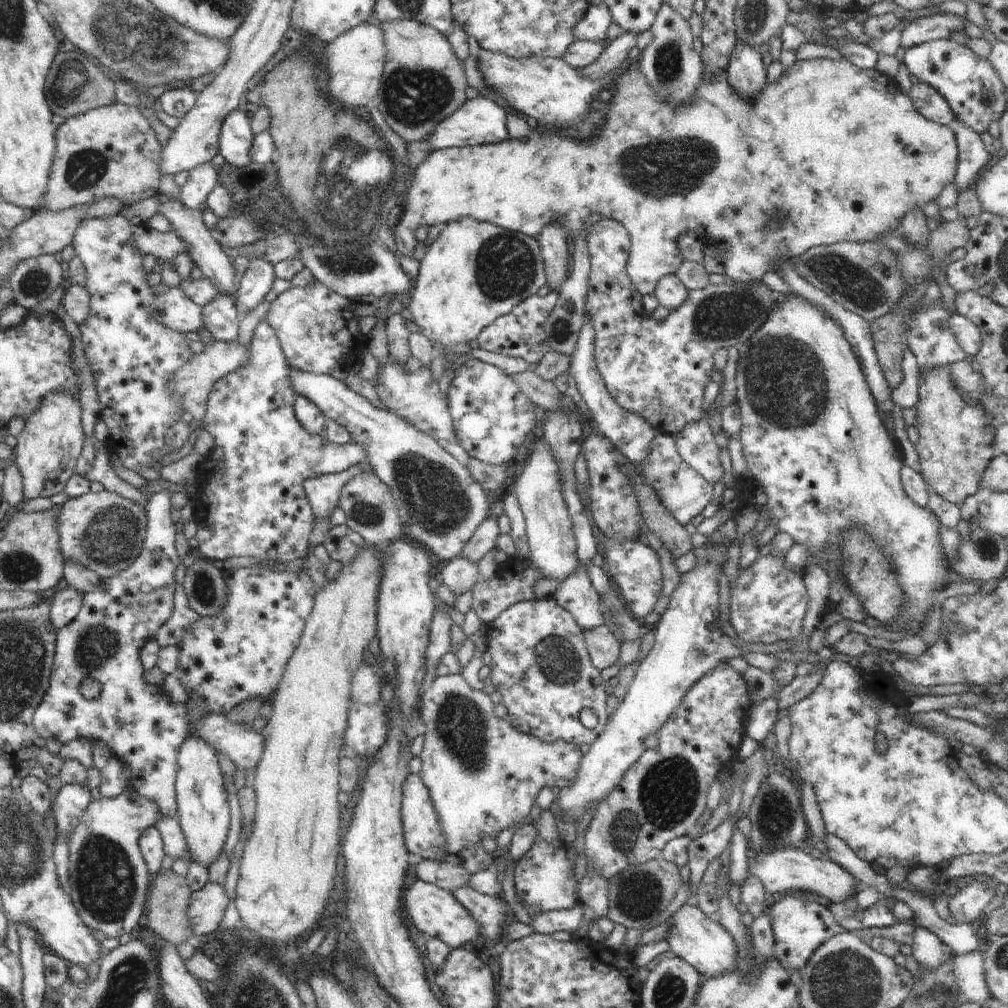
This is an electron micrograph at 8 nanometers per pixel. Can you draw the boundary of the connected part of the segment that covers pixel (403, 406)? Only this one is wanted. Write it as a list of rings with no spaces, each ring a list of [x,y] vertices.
[[[411,353],[402,364],[390,357],[390,354],[384,364],[378,363],[378,372],[370,382],[375,386],[374,392],[377,393],[384,409],[408,421],[414,428],[431,436],[440,444],[455,442],[455,428],[447,396],[440,391],[437,381],[432,377],[430,366],[422,365]]]

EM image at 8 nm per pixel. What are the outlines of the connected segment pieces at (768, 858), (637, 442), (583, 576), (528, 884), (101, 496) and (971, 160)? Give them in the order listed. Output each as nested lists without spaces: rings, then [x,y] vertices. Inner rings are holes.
[[[783,847],[772,853],[764,855],[748,855],[749,876],[757,876],[767,892],[772,894],[785,894],[784,892],[810,892],[814,896],[820,896],[822,900],[830,903],[844,903],[861,891],[857,888],[857,878],[844,870],[837,862],[832,862],[828,857],[817,859],[808,854],[807,848]]]
[[[585,313],[581,333],[576,341],[576,348],[569,357],[569,372],[574,377],[576,386],[584,402],[592,412],[591,420],[596,423],[597,431],[602,433],[628,461],[642,462],[650,452],[652,439],[657,432],[637,414],[625,411],[606,390],[602,375],[597,371],[594,354],[594,329],[591,328],[589,315]]]
[[[578,564],[558,585],[552,597],[572,614],[582,630],[590,630],[603,623],[600,597],[590,582],[584,565]]]
[[[538,836],[531,848],[516,860],[512,880],[518,902],[524,902],[530,908],[544,911],[568,910],[575,907],[579,900],[579,885],[574,875],[575,864],[566,857],[567,847],[556,847]]]
[[[107,490],[88,491],[78,498],[65,500],[56,517],[61,553],[66,561],[74,561],[93,570],[100,579],[106,580],[126,570],[138,558],[143,549],[147,528],[146,511],[132,499]]]
[[[954,119],[949,127],[954,131],[957,142],[958,166],[953,183],[957,186],[957,191],[960,194],[977,184],[977,180],[981,178],[980,170],[984,167],[988,168],[990,164],[991,154],[984,147],[980,135],[975,133],[969,126],[964,125],[963,122]]]

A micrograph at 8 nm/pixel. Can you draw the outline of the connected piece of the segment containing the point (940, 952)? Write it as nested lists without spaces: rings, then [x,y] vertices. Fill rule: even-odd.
[[[922,926],[916,927],[911,948],[914,958],[928,968],[936,968],[954,956],[950,946]]]

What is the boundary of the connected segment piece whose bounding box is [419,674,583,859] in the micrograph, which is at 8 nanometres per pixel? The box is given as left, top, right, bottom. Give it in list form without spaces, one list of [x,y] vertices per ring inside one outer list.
[[[461,674],[448,675],[445,677],[435,677],[429,684],[425,686],[419,696],[419,717],[421,718],[421,732],[424,735],[424,747],[421,752],[422,768],[419,774],[420,780],[424,786],[430,791],[431,799],[434,803],[434,808],[439,816],[439,823],[442,825],[442,830],[447,838],[446,848],[447,854],[450,854],[454,859],[458,858],[460,851],[469,847],[474,843],[481,843],[482,834],[488,834],[492,838],[496,838],[498,833],[504,828],[522,823],[526,816],[529,816],[530,810],[534,807],[537,794],[545,786],[564,789],[567,787],[578,774],[578,769],[583,757],[579,747],[571,745],[564,741],[546,742],[544,739],[536,738],[534,735],[524,734],[518,729],[515,729],[505,718],[498,718],[494,715],[493,708],[496,704],[496,697],[493,695],[484,694],[483,691],[477,691],[470,688],[470,685],[462,678]]]

